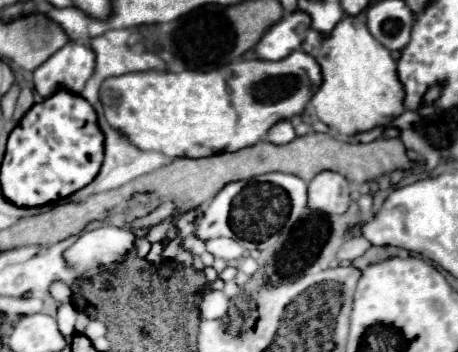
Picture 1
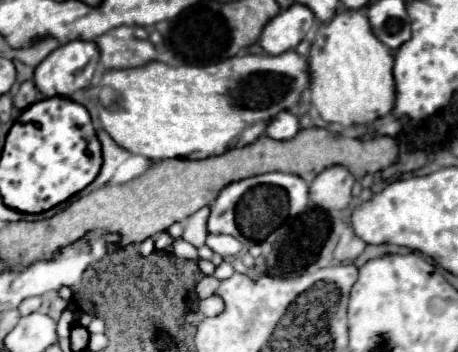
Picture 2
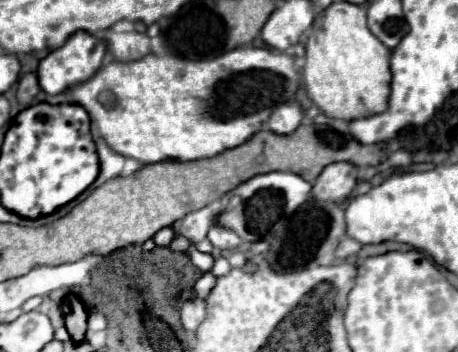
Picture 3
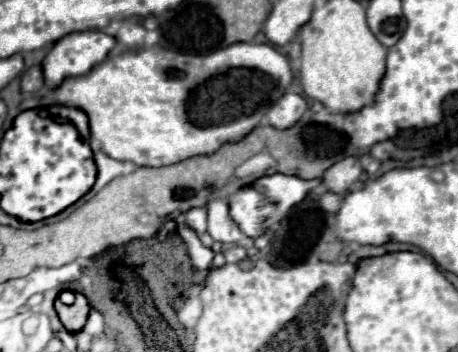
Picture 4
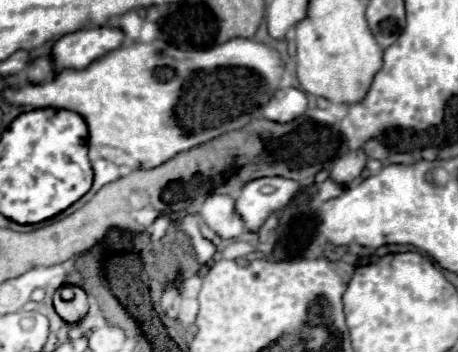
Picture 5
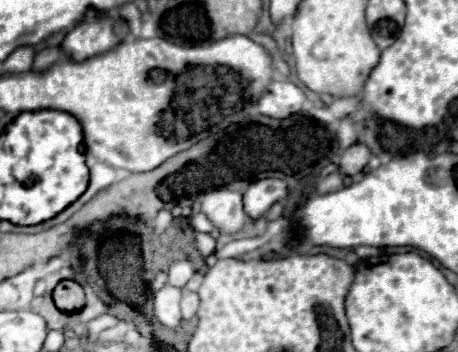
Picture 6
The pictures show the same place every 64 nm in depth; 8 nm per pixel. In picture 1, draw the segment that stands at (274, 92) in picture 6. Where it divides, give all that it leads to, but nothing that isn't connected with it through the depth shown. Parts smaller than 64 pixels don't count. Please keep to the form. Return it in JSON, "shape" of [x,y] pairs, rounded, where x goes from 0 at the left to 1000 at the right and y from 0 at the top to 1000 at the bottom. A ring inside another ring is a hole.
{"shape":[[[620,341],[611,352],[598,352],[590,364],[590,375],[581,381],[581,403],[594,403],[603,415],[616,415],[616,409],[629,409],[646,392],[642,381],[642,364],[638,364],[638,347],[633,341]]]}

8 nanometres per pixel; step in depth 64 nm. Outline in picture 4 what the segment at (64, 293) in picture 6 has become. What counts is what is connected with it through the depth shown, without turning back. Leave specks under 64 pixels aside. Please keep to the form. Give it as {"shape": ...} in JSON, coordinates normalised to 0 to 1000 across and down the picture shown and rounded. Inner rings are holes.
{"shape":[[[166,835],[166,858],[157,869],[144,869],[131,852],[122,852],[122,886],[127,886],[140,932],[153,949],[162,949],[162,943],[183,932],[192,886],[197,886],[197,869],[192,869],[192,858],[188,858],[188,847],[179,835]]]}

